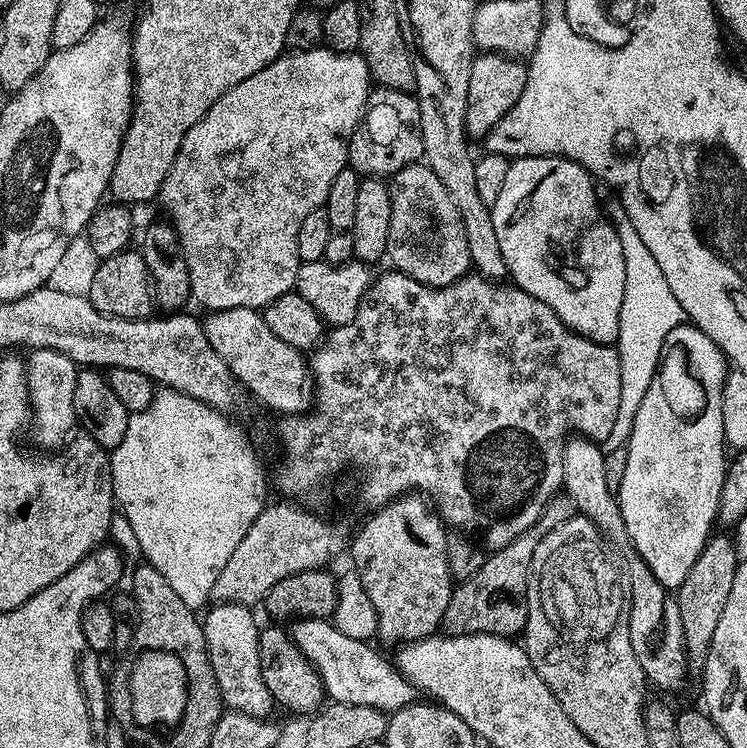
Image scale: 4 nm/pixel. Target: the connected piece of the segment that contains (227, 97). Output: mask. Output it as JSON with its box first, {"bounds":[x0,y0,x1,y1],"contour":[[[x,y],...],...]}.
{"bounds":[158,46,374,312],"contour":[[[327,46],[307,48],[301,52],[285,51],[274,62],[270,62],[258,74],[250,74],[238,86],[226,90],[210,110],[182,138],[182,146],[170,166],[170,174],[160,187],[158,204],[168,213],[167,219],[175,228],[180,239],[180,249],[186,258],[186,270],[190,270],[191,299],[197,300],[204,310],[221,312],[231,308],[254,308],[263,310],[267,304],[274,302],[282,294],[293,291],[296,287],[296,275],[302,261],[298,258],[298,229],[302,227],[302,218],[310,214],[310,210],[321,207],[330,194],[330,185],[334,178],[348,164],[348,143],[356,127],[364,116],[368,107],[368,94],[374,87],[374,81],[368,63],[364,61],[359,51],[335,52]]]}

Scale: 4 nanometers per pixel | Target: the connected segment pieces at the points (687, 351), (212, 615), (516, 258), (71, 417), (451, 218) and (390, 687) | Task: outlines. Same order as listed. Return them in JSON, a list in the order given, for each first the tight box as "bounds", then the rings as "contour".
[{"bounds":[618,322,729,590],"contour":[[[685,322],[674,330],[670,330],[670,334],[666,334],[666,342],[662,346],[660,367],[657,368],[654,378],[650,382],[650,390],[646,390],[648,400],[642,398],[642,406],[638,406],[636,421],[626,445],[628,449],[626,478],[622,478],[622,486],[618,493],[622,522],[626,522],[626,534],[628,535],[628,544],[631,551],[643,558],[650,574],[654,574],[654,578],[665,590],[675,590],[680,587],[682,582],[686,582],[686,574],[690,574],[690,566],[694,566],[694,562],[698,562],[698,554],[702,554],[704,545],[708,542],[708,537],[713,535],[712,523],[715,525],[718,520],[716,511],[720,505],[720,495],[722,494],[726,471],[726,459],[724,460],[726,441],[724,427],[722,426],[722,390],[729,371],[729,361],[724,359],[720,347],[714,342],[710,342],[710,338],[706,338],[706,334],[702,334],[702,330],[698,330],[695,324]]]},{"bounds":[202,602,274,718],"contour":[[[216,602],[203,613],[202,625],[205,650],[208,651],[210,665],[214,668],[214,676],[221,688],[225,705],[233,712],[264,718],[274,708],[274,701],[270,690],[266,690],[266,682],[262,682],[262,666],[258,662],[261,625],[256,624],[252,612],[253,609],[246,604]]]},{"bounds":[490,156,626,335],"contour":[[[522,156],[509,163],[498,202],[490,206],[498,247],[502,249],[502,258],[506,258],[511,283],[538,298],[538,302],[546,302],[566,327],[583,335],[588,332],[588,308],[600,296],[600,276],[626,272],[626,262],[620,264],[622,242],[618,242],[618,234],[605,216],[598,196],[596,200],[595,187],[593,176],[564,156]]]},{"bounds":[25,348,79,449],"contour":[[[38,348],[27,355],[25,372],[30,401],[30,424],[31,427],[36,427],[36,440],[44,447],[41,449],[59,449],[69,439],[73,431],[71,428],[76,428],[78,424],[72,401],[79,372],[78,366],[60,351]]]},{"bounds":[387,162,472,288],"contour":[[[417,162],[398,170],[390,177],[390,222],[392,231],[396,233],[388,240],[387,259],[392,259],[391,267],[395,271],[406,274],[418,282],[431,288],[444,288],[448,284],[469,275],[472,268],[470,249],[466,247],[466,226],[462,226],[462,214],[458,214],[458,206],[454,206],[454,198],[446,191],[446,186],[438,182],[438,174],[430,170],[427,163]]]},{"bounds":[290,618,417,714],"contour":[[[300,618],[291,625],[290,635],[298,650],[316,668],[329,701],[337,704],[370,706],[391,714],[417,699],[417,689],[396,671],[395,663],[379,656],[371,643],[350,638],[332,625],[328,618]]]}]

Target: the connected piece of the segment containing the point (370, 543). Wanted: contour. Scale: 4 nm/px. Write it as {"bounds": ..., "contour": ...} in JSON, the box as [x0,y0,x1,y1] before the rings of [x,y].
{"bounds":[350,494,454,646],"contour":[[[405,494],[375,509],[369,516],[372,517],[351,537],[350,556],[352,552],[356,559],[354,571],[358,578],[362,578],[362,587],[374,605],[374,614],[378,614],[376,636],[388,644],[403,646],[427,636],[437,635],[438,629],[444,623],[446,606],[450,602],[454,587],[447,560],[448,532],[439,512],[423,495]]]}

